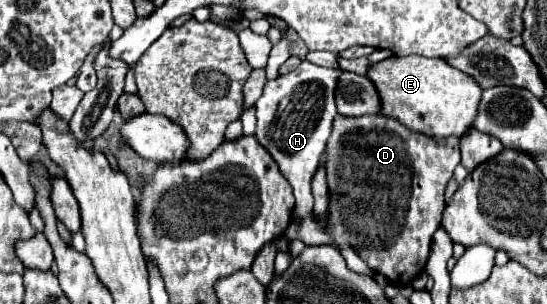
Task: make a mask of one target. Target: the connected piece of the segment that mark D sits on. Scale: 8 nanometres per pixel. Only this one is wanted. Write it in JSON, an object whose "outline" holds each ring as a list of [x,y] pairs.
{"outline":[[[337,114],[333,130],[327,140],[327,182],[329,182],[329,210],[325,220],[317,220],[317,226],[331,234],[339,246],[351,246],[373,272],[387,276],[391,284],[405,286],[425,270],[431,238],[441,226],[441,214],[445,210],[443,192],[460,163],[460,138],[451,136],[433,140],[419,132],[409,130],[397,118],[377,116],[343,116]]]}

